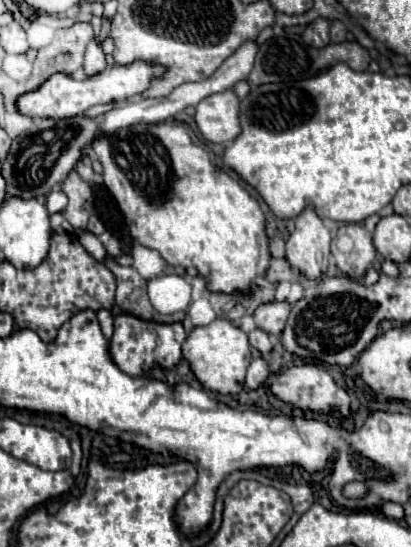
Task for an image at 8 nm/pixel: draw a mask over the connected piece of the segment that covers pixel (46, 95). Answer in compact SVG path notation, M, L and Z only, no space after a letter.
M134 60L130 66L122 66L122 64L106 66L102 74L94 74L84 80L56 72L40 88L20 94L16 100L16 108L20 114L28 118L36 118L36 116L38 118L70 118L70 116L78 116L86 112L88 108L96 104L132 100L140 96L142 92L146 92L150 88L150 82L154 82L154 78L162 78L162 74L166 74L166 66L158 62L142 62L142 60Z

